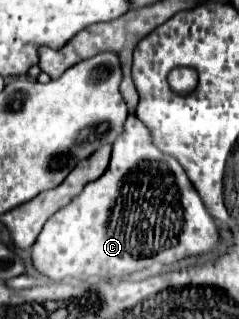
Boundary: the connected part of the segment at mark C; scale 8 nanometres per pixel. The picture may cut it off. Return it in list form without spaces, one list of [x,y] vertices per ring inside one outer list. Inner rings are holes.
[[[129,114],[125,132],[113,144],[105,174],[87,184],[79,196],[45,222],[31,256],[37,272],[51,280],[67,276],[115,278],[143,270],[153,262],[171,264],[191,254],[203,254],[217,242],[217,226],[181,164],[163,154],[153,144],[147,126],[135,114]],[[117,198],[119,212],[115,212]],[[143,250],[149,250],[149,256]]]

